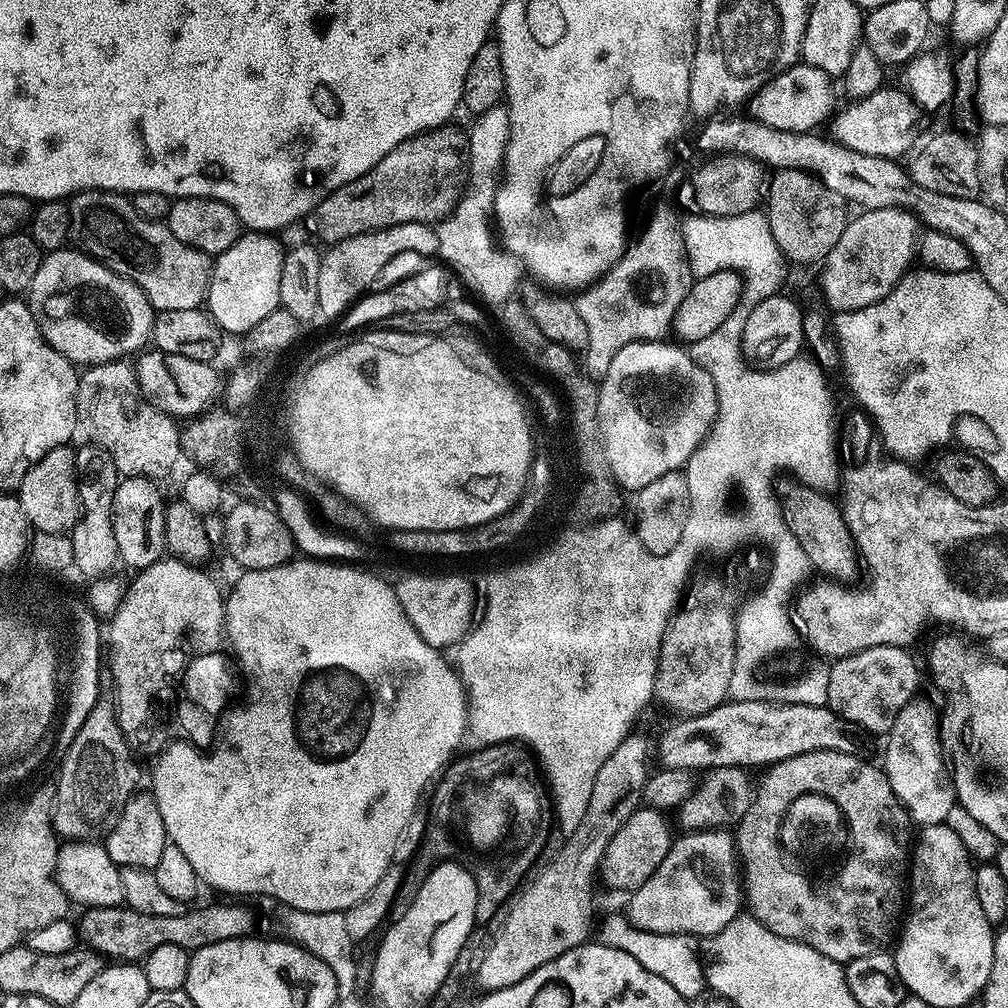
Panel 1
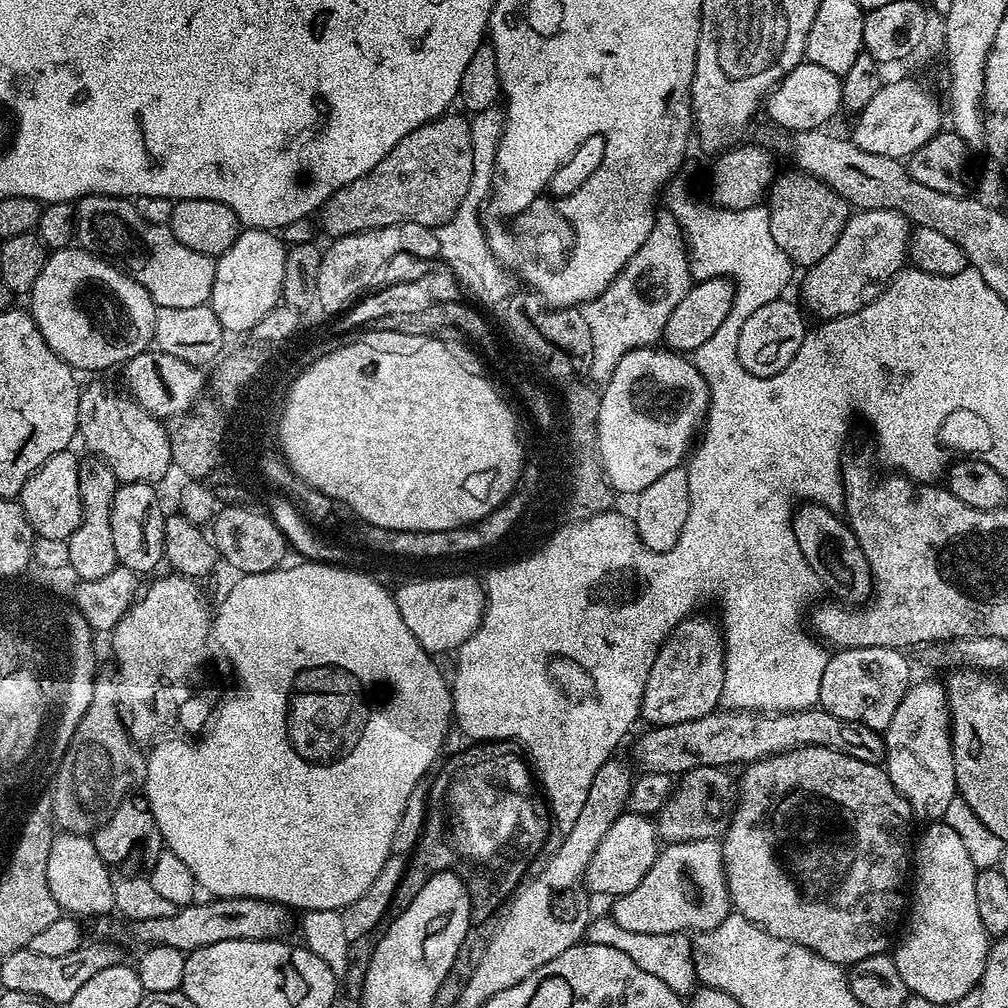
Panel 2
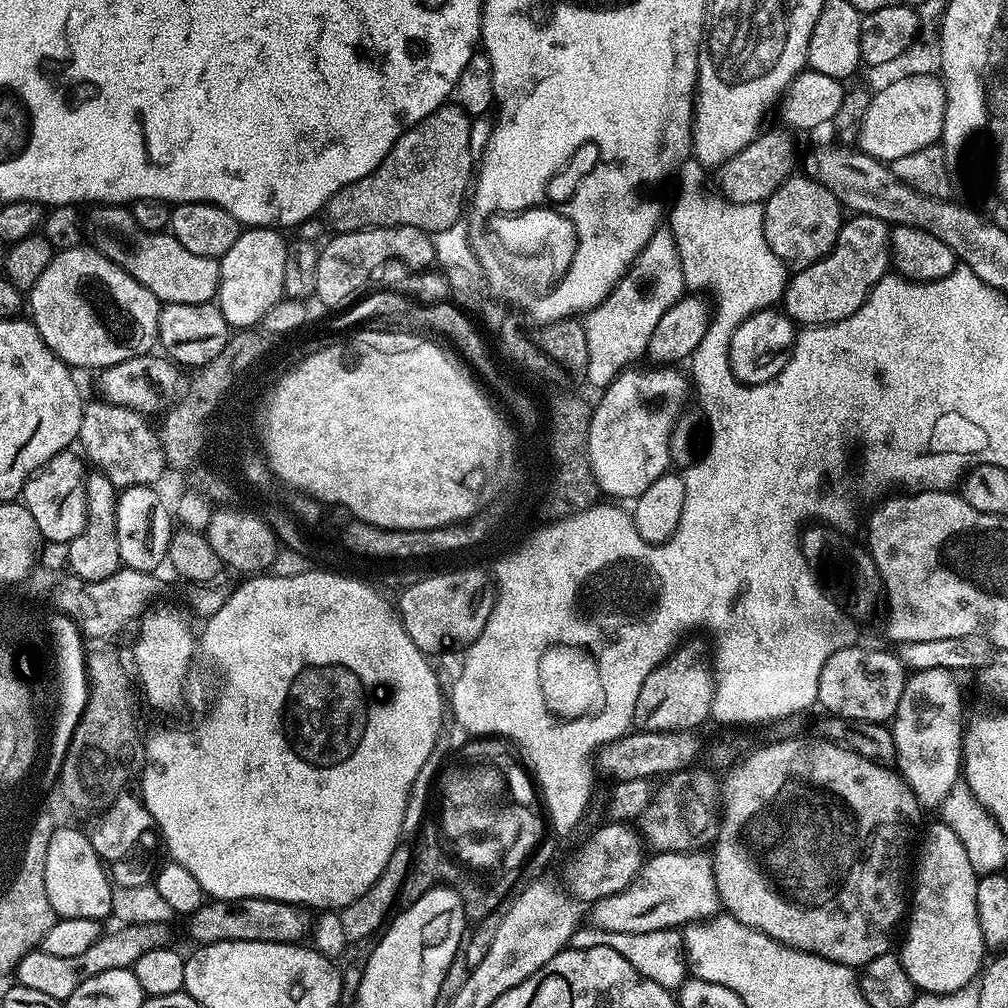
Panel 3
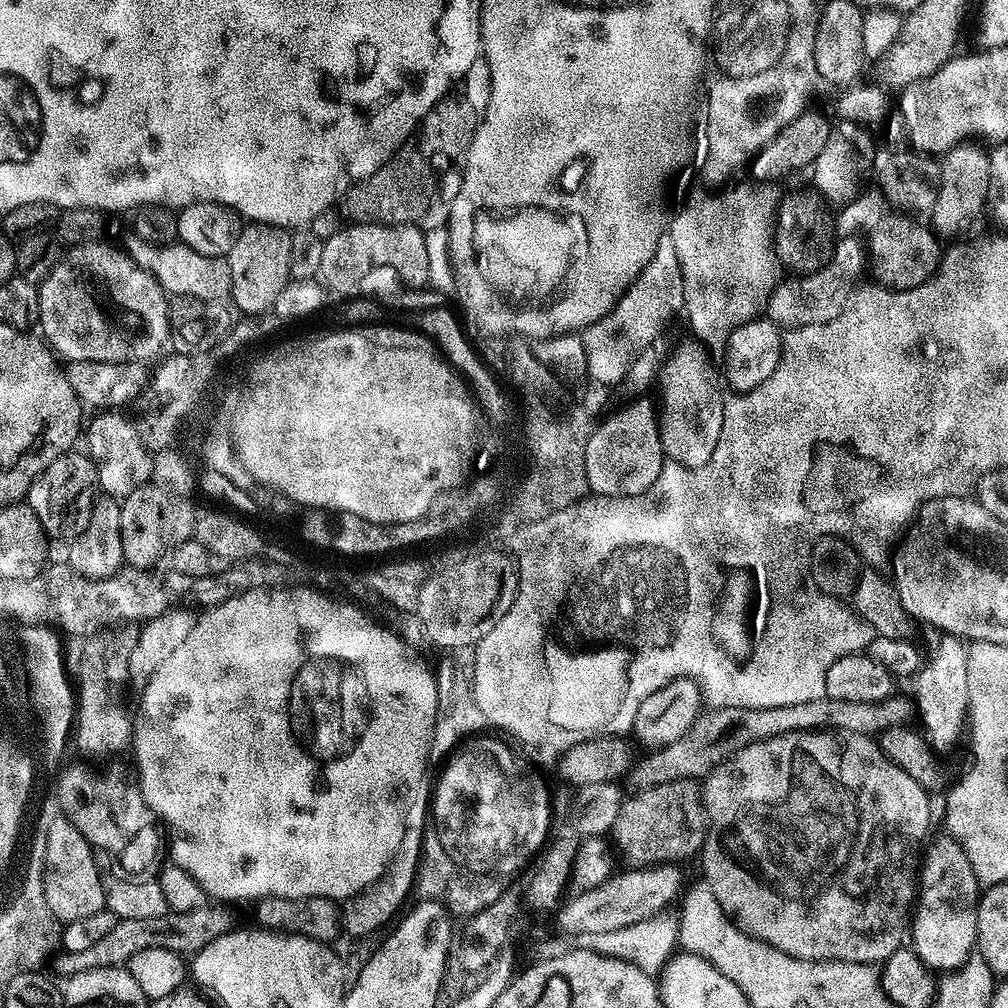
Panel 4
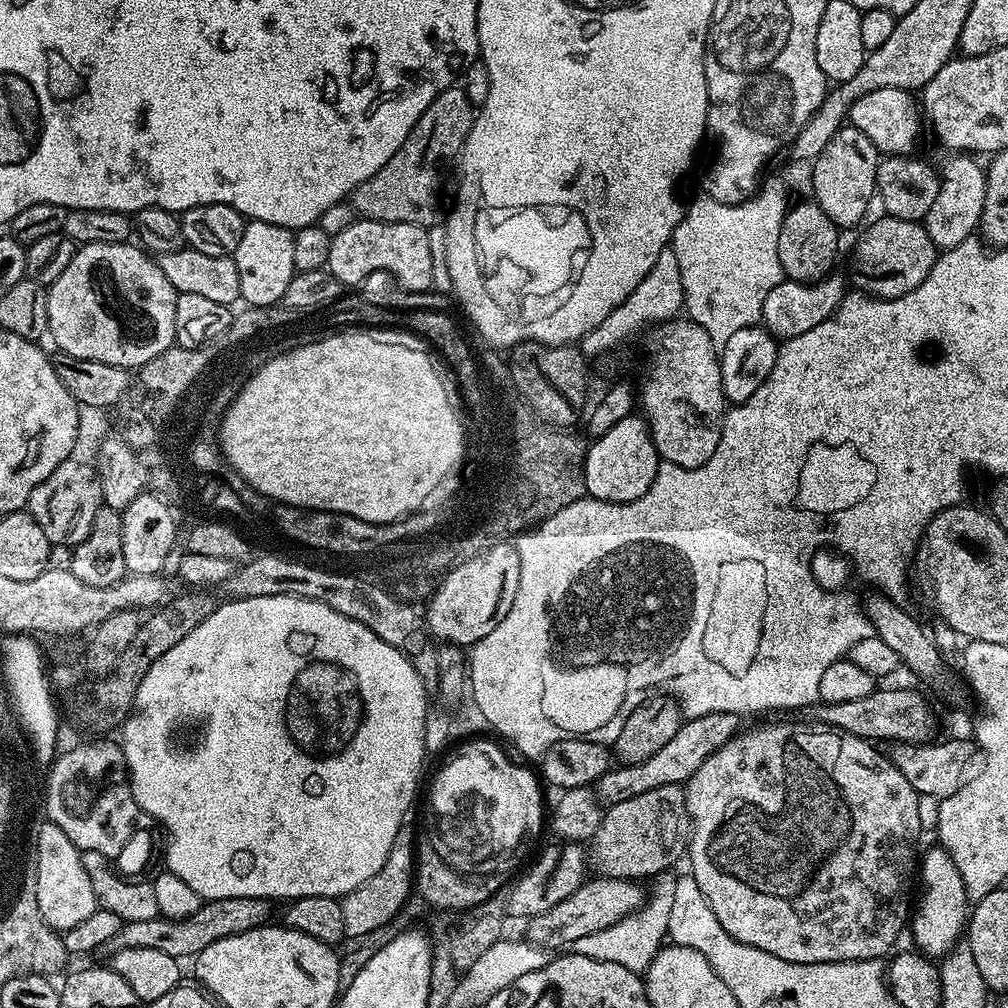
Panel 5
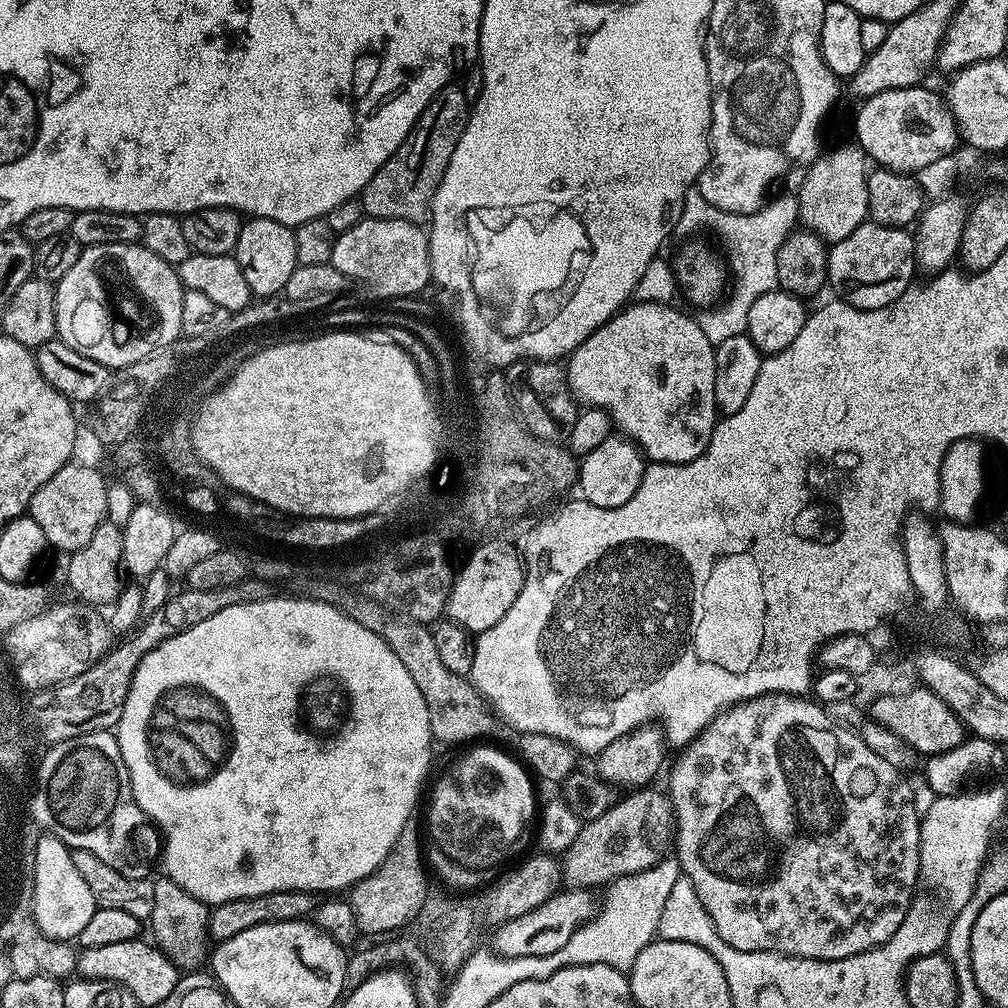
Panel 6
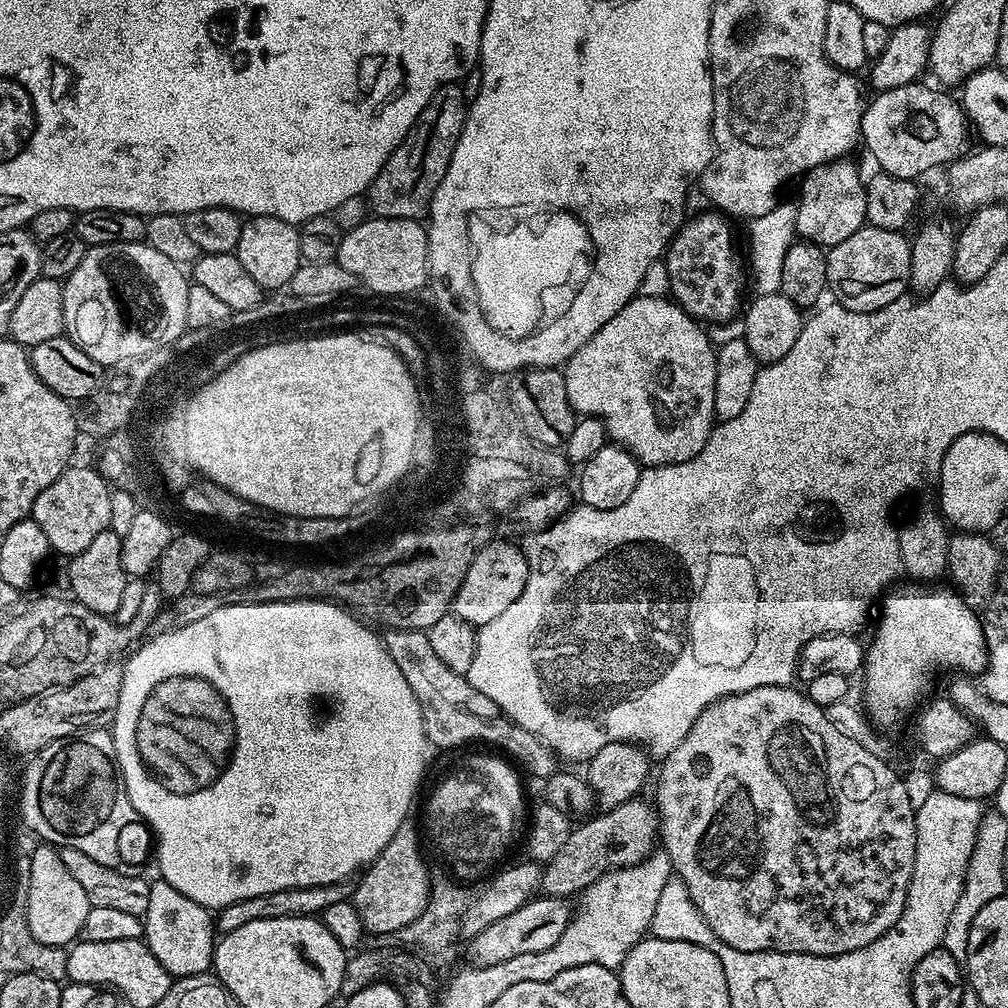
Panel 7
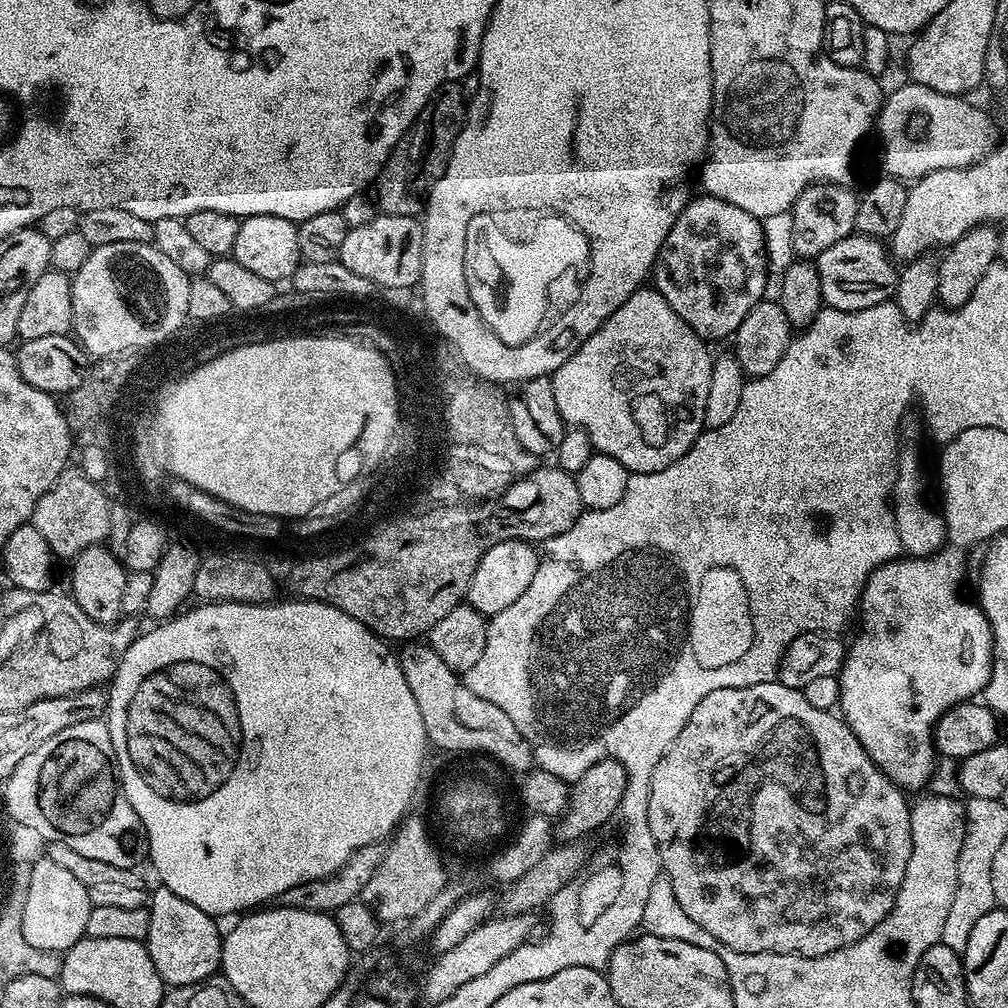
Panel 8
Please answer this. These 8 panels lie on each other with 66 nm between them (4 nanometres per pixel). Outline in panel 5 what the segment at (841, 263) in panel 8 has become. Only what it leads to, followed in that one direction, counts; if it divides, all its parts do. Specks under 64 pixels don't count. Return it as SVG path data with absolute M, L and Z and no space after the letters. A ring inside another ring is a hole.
M887 214L881 215L881 217L881 220L874 221L873 224L870 225L869 228L861 234L860 241L858 241L856 244L856 253L854 253L852 256L852 264L854 267L856 267L856 280L861 284L862 287L864 287L861 289L863 289L865 293L878 296L881 300L893 300L902 294L910 294L910 290L914 290L918 286L922 286L922 282L928 277L930 270L934 266L934 262L936 261L938 255L938 249L930 240L930 236L928 236L923 223L917 222L915 220L903 220L902 218L894 218L893 216L889 216Z

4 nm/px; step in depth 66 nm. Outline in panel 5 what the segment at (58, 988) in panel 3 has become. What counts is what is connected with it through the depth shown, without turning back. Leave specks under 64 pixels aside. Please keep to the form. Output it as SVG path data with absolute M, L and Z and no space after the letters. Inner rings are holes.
M263 896L209 900L201 903L194 914L181 920L171 920L168 916L158 915L146 918L146 922L121 923L118 934L114 934L110 944L117 952L162 950L162 954L170 954L177 958L195 958L199 952L206 950L206 946L210 946L210 942L218 942L222 938L230 938L234 934L261 927L267 921L264 919L271 914L272 907L273 901Z

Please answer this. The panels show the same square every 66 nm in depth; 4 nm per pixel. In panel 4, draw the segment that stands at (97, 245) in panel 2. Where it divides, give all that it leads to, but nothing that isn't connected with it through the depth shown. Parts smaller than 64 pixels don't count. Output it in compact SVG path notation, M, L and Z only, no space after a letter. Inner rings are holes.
M128 234L124 244L128 257L142 270L149 272L169 297L193 296L199 300L223 301L231 293L230 266L225 257L198 254L198 250L190 250L190 246L179 242L151 244L135 234Z

